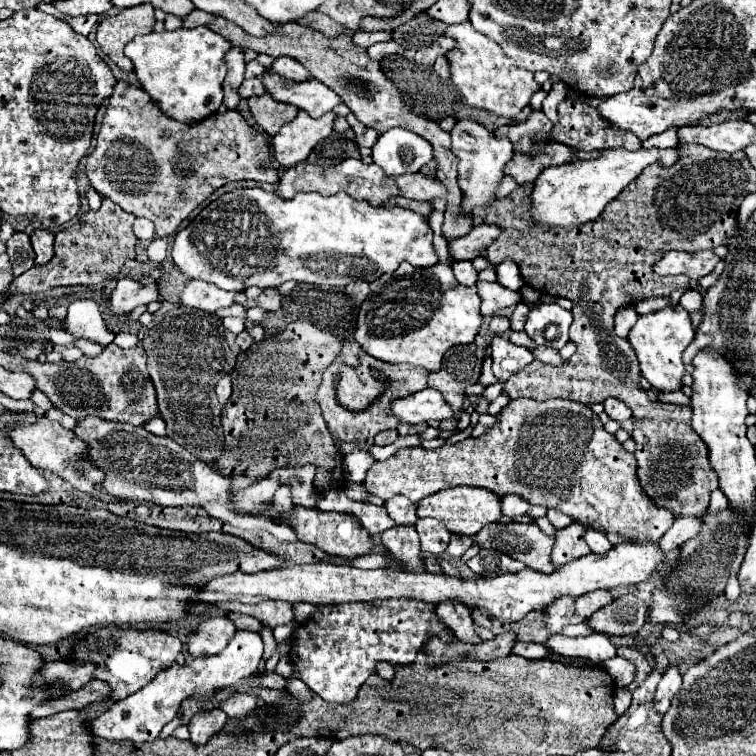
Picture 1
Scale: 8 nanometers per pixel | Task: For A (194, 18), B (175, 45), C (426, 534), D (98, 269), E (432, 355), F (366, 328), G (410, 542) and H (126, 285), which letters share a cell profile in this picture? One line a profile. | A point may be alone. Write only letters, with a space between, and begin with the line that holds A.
A
B
C
D
E F
G
H

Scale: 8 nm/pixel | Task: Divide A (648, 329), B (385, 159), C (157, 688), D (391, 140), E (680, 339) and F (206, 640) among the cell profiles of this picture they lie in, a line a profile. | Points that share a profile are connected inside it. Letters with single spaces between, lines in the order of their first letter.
A E
B D
C
F

